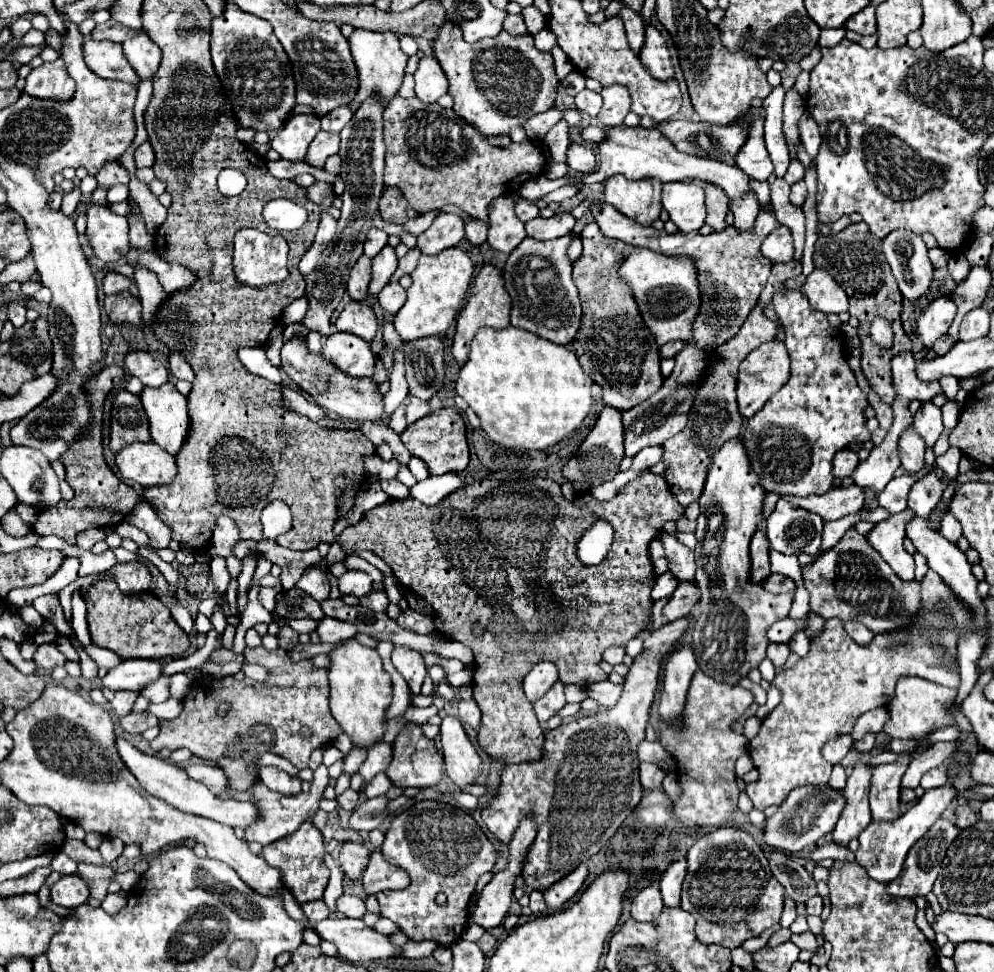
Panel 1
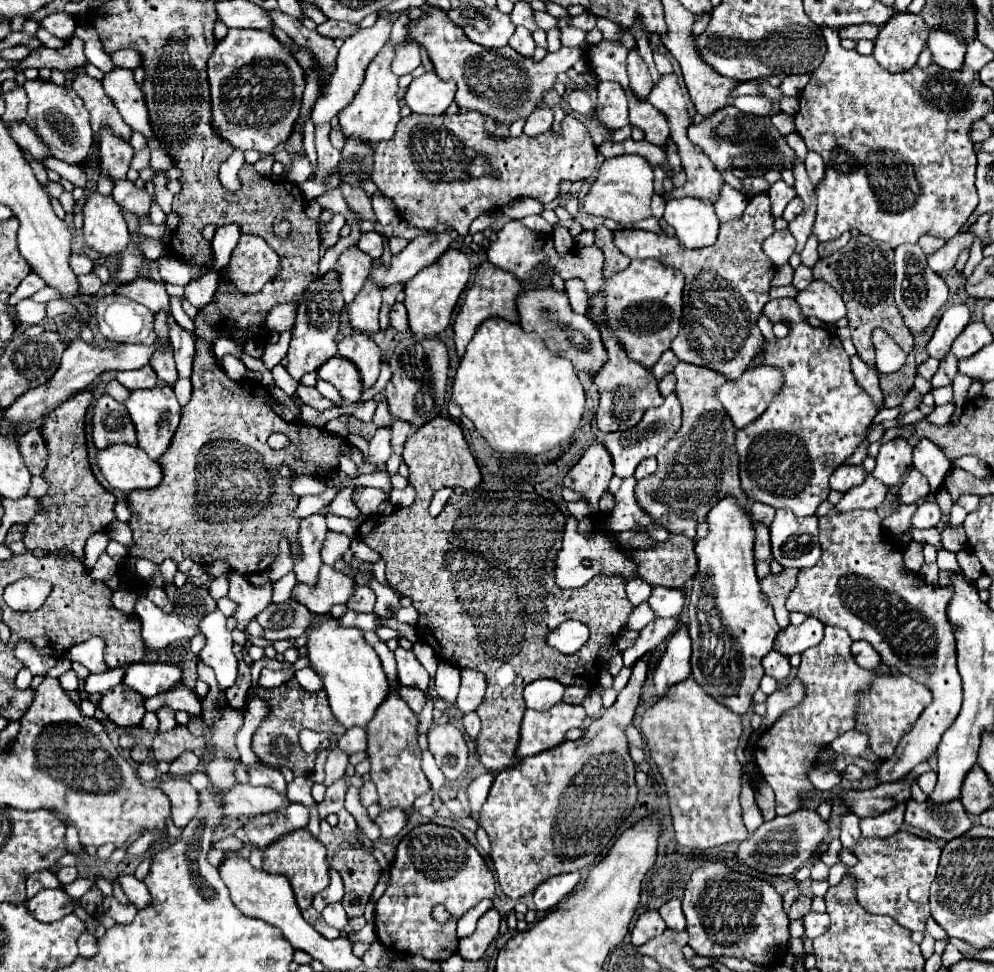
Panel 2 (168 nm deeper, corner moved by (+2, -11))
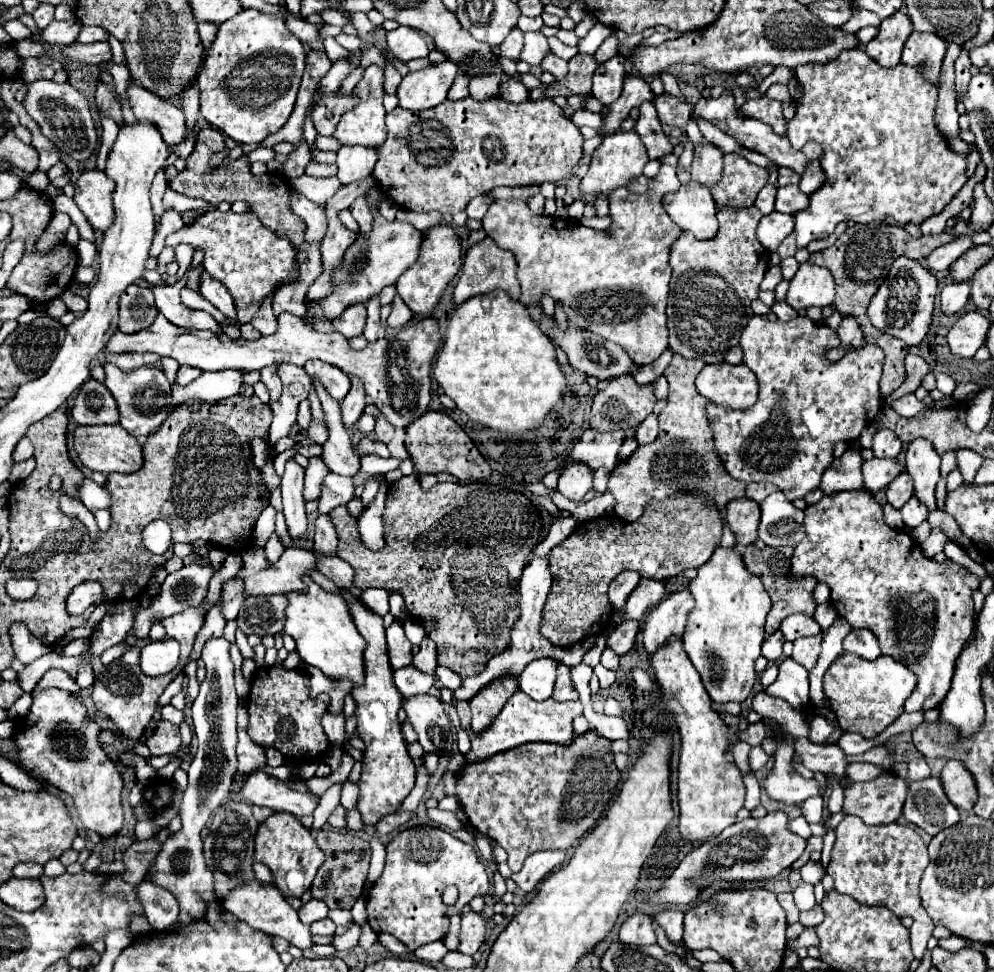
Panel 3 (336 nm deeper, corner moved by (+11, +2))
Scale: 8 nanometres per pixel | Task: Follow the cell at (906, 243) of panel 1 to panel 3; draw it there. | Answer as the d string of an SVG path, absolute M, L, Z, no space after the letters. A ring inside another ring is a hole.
M900 255L894 261L888 277L880 285L878 293L872 297L868 317L876 329L902 339L906 345L918 345L928 333L936 291L938 291L938 279L934 277L934 273L922 267L918 261Z

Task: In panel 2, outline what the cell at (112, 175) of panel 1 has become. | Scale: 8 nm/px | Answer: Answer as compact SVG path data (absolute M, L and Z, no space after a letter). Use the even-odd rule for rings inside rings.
M109 126L101 128L101 142L99 142L99 152L101 152L101 172L107 172L113 180L123 178L129 170L131 158L133 158L133 148L127 140L119 138L113 134Z

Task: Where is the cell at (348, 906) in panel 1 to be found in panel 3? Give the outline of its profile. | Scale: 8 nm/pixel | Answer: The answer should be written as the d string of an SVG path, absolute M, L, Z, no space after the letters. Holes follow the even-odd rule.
M312 899L312 901L308 901L306 905L302 905L302 909L298 911L298 915L300 915L300 921L302 923L306 923L306 925L310 925L310 923L314 923L314 921L318 921L318 919L324 919L324 917L328 917L328 905L324 905L324 901L316 901L316 899Z

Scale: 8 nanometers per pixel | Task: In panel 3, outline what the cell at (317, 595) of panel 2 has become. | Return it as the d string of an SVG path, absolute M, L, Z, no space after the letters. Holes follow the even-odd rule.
M254 545L246 553L242 553L244 565L238 571L238 577L246 583L248 595L272 595L272 593L304 593L304 577L310 575L310 571L316 571L316 555L302 547L290 547L282 553L280 561L276 565L268 565L264 557L264 549Z

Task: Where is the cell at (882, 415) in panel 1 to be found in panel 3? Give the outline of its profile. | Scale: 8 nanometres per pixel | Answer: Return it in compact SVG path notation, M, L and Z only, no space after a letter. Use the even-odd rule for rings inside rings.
M844 317L836 333L838 333L840 341L842 341L842 349L844 351L856 351L856 349L864 347L862 331L858 329L858 323L854 319L850 321L850 317Z

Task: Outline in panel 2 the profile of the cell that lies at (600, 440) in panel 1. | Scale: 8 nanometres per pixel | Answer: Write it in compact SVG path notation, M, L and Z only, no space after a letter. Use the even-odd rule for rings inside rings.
M595 440L595 444L583 454L583 458L569 470L565 476L565 486L573 492L579 492L589 504L591 514L599 512L599 498L613 478L613 464L609 462L609 452Z

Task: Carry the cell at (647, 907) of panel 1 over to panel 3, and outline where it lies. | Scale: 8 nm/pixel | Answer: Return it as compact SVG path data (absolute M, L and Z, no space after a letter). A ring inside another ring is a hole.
M646 913L630 915L624 925L620 927L620 941L630 945L650 945L656 943L652 917Z

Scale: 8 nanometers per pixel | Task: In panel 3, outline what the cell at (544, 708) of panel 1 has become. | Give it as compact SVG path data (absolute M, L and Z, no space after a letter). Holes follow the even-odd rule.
M516 691L508 703L504 705L504 709L500 711L500 715L496 717L496 721L480 735L474 735L470 731L470 753L466 755L468 763L478 763L484 761L496 753L514 749L522 743L532 743L532 741L544 741L544 743L558 743L558 745L568 745L574 737L572 731L572 719L582 715L582 701L556 701L556 699L546 699L546 701L532 701L526 693Z

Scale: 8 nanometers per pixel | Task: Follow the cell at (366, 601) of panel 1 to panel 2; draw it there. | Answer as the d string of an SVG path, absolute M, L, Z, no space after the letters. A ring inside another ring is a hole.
M355 586L353 596L347 600L347 608L355 612L371 612L375 606L375 594L367 586Z

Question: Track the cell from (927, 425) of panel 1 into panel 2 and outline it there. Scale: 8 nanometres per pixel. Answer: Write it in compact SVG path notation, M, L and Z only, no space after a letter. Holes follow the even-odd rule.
M921 440L913 450L913 466L919 470L927 480L931 492L937 492L951 470L951 462L945 458L945 454L933 446L929 440Z

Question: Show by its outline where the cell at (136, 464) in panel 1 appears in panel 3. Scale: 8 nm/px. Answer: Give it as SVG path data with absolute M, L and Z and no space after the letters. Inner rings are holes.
M120 425L78 427L74 433L74 449L76 449L82 465L86 465L92 471L100 471L104 475L108 475L108 473L132 473L136 469L142 469L142 465L144 465L142 445L136 441L136 437L132 437Z

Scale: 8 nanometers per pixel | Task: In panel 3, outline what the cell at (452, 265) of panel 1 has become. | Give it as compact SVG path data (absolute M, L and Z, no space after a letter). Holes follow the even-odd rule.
M436 225L424 233L424 241L422 241L416 263L410 265L408 271L396 281L398 295L416 315L420 315L420 317L430 315L432 309L438 305L442 291L454 279L454 275L460 271L460 267L462 267L462 247L460 247L458 235L454 233L454 229L450 225Z

